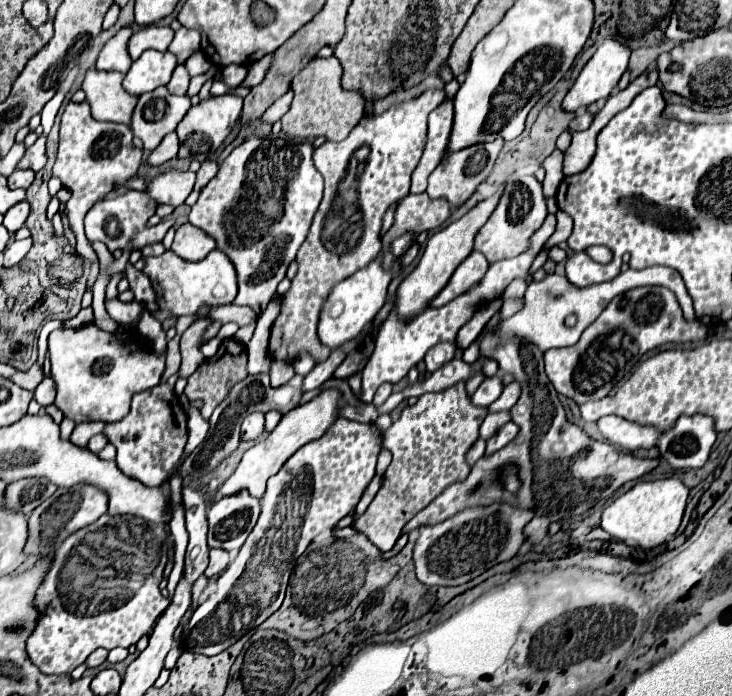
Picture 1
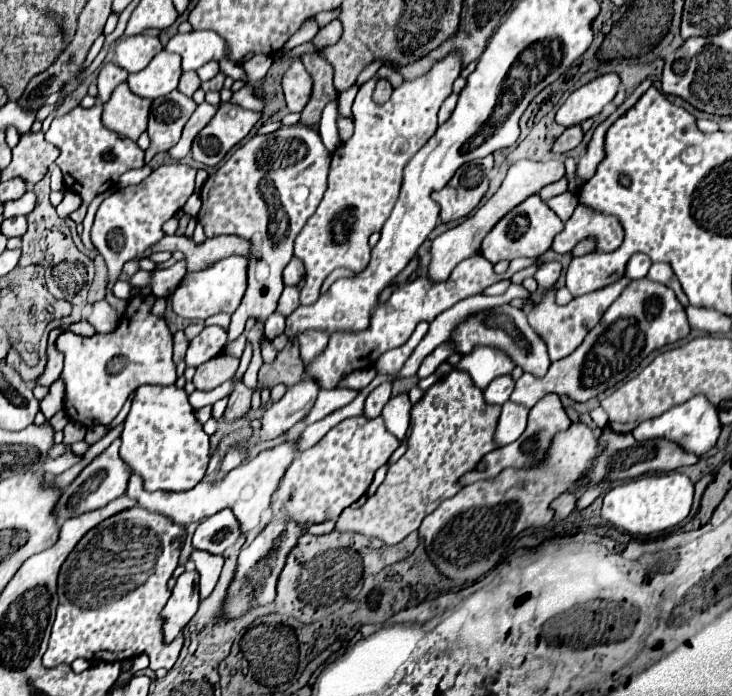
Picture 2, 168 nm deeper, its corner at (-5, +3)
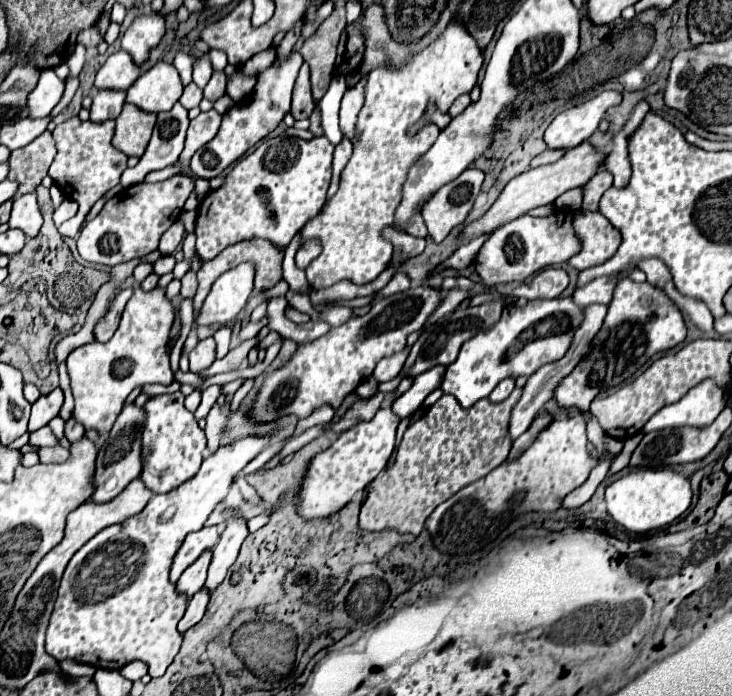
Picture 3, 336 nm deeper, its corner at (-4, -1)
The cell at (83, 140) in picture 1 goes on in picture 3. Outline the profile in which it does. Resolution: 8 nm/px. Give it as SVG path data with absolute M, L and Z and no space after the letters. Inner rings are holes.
M79 117L67 119L65 123L57 125L53 131L57 143L57 155L49 167L49 177L57 183L57 187L67 199L79 203L77 215L59 227L59 233L63 237L71 237L71 239L77 237L93 203L119 183L119 177L127 167L127 155L119 153L111 145L113 131L115 131L113 121L105 121L103 125L91 125L91 121L81 121Z

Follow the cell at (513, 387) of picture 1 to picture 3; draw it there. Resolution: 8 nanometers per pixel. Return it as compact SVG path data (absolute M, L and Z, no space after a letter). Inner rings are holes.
M623 279L613 293L605 323L593 339L589 353L573 369L573 373L559 383L559 387L555 389L555 399L561 407L577 407L581 411L587 411L599 391L623 383L655 353L673 349L675 345L683 343L683 339L685 321L673 301L649 283Z

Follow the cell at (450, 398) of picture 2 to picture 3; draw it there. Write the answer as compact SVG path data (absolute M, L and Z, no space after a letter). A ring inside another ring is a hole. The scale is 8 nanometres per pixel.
M517 387L503 403L481 399L471 409L463 409L455 397L443 395L421 419L405 429L393 465L367 485L359 527L367 531L395 529L419 535L425 519L439 503L453 497L465 485L485 477L507 459L513 445L509 439L509 417L519 397L521 389Z

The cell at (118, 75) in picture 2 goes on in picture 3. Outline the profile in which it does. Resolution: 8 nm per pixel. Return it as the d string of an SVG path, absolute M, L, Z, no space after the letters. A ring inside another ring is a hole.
M95 91L91 105L91 121L103 123L107 119L117 119L125 103L125 93L99 93Z

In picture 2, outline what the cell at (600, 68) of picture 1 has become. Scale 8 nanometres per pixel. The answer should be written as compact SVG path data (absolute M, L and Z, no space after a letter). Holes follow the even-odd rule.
M604 73L580 89L572 91L570 97L556 113L556 121L564 127L582 123L588 117L598 115L616 95L620 85L618 73Z

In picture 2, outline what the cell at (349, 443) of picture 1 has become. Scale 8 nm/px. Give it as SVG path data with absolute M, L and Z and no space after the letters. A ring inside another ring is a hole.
M352 417L332 427L314 447L302 451L290 463L280 487L274 491L270 503L270 523L238 555L234 579L226 591L226 599L222 605L224 617L236 619L248 609L274 603L276 583L300 535L304 535L310 525L336 519L346 507L356 503L366 493L374 473L392 457L400 443L402 441L386 431L382 417Z

